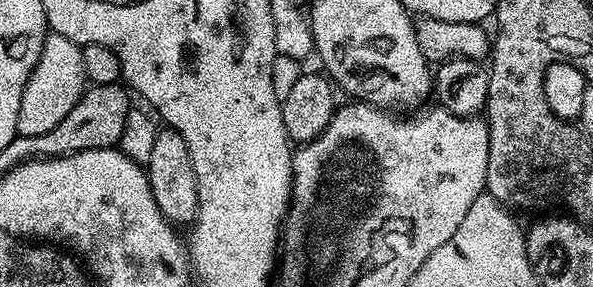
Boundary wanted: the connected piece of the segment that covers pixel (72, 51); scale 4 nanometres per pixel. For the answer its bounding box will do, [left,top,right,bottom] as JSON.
[17,32,86,137]

